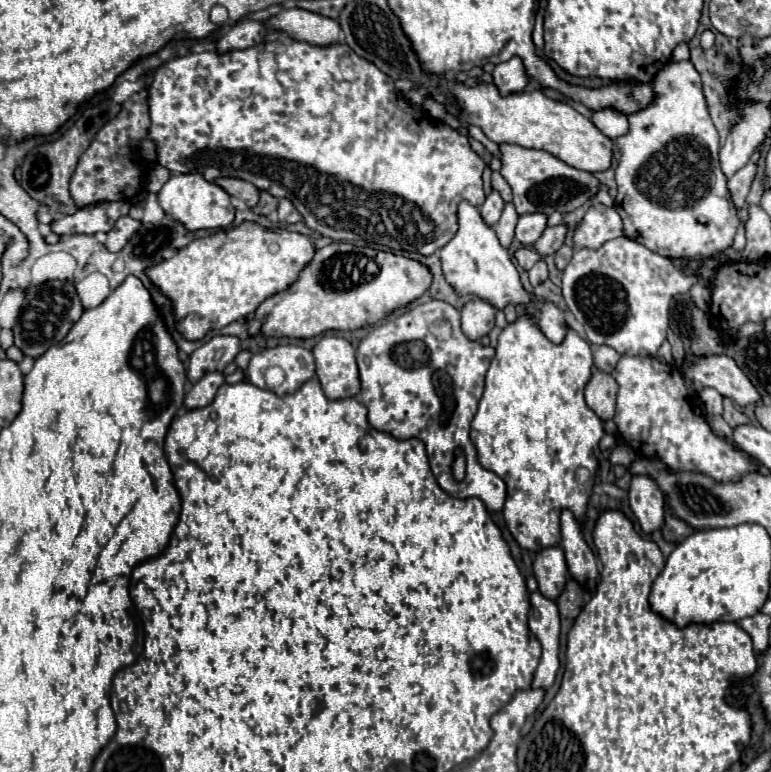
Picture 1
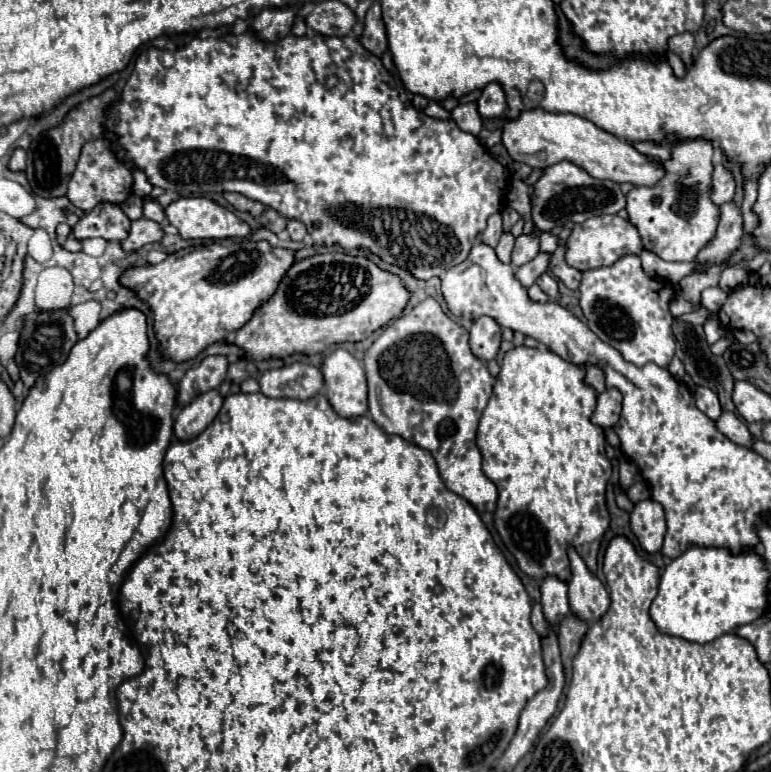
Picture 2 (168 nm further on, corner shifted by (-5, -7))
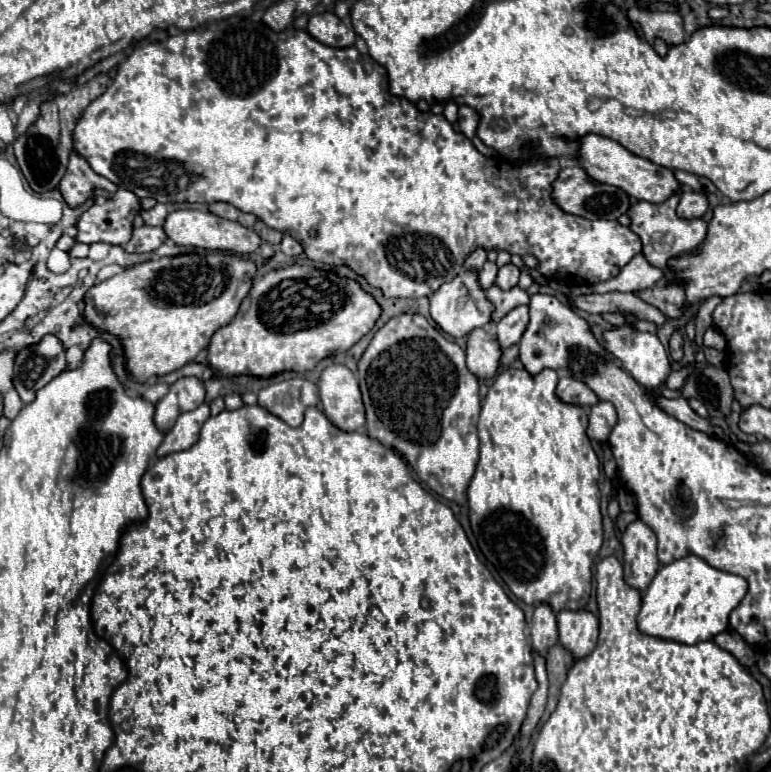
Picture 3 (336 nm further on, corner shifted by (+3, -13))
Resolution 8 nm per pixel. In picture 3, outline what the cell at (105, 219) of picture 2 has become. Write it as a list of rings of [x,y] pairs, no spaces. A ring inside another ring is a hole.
[[[119,188],[109,200],[95,202],[77,222],[77,242],[107,242],[123,246],[131,238],[133,216],[141,210],[140,200],[131,190]]]

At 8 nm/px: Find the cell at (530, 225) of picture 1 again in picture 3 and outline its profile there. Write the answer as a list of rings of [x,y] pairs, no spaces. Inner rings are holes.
[[[505,264],[499,268],[497,274],[497,286],[501,286],[503,290],[509,290],[511,286],[515,286],[519,282],[519,268],[515,264]]]

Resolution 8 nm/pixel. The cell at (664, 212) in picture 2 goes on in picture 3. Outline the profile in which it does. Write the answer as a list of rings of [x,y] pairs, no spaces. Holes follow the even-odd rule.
[[[681,192],[671,194],[661,204],[649,204],[649,202],[635,202],[631,204],[627,216],[631,218],[631,230],[641,238],[643,242],[643,256],[657,268],[669,268],[669,260],[677,258],[681,254],[693,252],[707,236],[707,222],[703,218],[679,218],[677,216],[677,204],[679,204]]]

